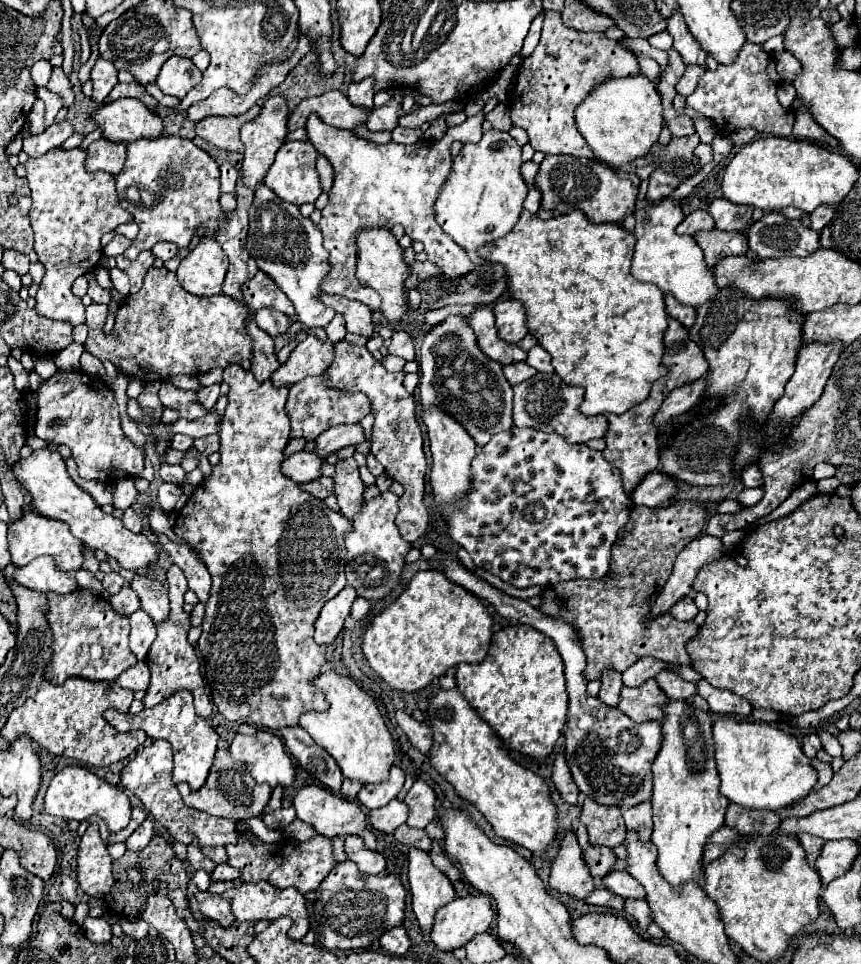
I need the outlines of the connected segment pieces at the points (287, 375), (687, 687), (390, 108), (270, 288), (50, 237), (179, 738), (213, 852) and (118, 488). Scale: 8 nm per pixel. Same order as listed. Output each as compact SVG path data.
M309 336L305 342L297 344L289 360L275 370L273 382L277 386L283 384L293 386L305 376L325 372L331 366L333 358L335 358L335 344L331 344L329 340L321 342L317 336Z
M661 672L657 674L657 682L661 686L661 690L671 698L671 700L689 700L695 696L697 686L693 682L685 682L679 676L675 676L673 672Z
M391 98L381 108L373 108L371 118L367 120L369 132L385 132L385 130L393 132L399 126L401 112L403 112L403 106L395 98Z
M261 270L255 274L255 278L251 278L251 282L247 282L247 286L243 286L243 296L247 298L251 310L267 306L287 314L291 320L297 320L293 302L287 298L287 294L279 290L275 280L269 274L263 274Z
M53 148L47 154L25 162L33 198L29 218L35 232L35 252L45 266L45 276L35 296L35 310L47 318L65 320L73 326L85 322L85 306L81 298L71 292L71 284L99 266L103 258L101 236L115 230L119 224L133 222L131 214L119 206L115 178L107 172L87 172L85 158L87 152L83 148Z
M181 690L173 694L171 698L163 700L155 708L145 708L139 714L119 714L117 710L107 710L103 714L107 722L119 730L145 730L147 736L151 738L165 738L173 746L173 782L187 782L191 790L199 790L209 774L209 768L213 764L213 756L217 752L219 744L219 734L215 728L201 716L197 716L193 708L193 694L187 690Z
M215 846L215 848L205 848L203 854L207 858L211 858L215 864L221 864L221 862L227 862L227 852L225 852L225 846Z
M123 478L123 480L117 480L113 486L111 486L111 492L113 492L113 506L117 510L127 510L129 506L133 506L139 498L139 490L135 488L135 482L131 478Z

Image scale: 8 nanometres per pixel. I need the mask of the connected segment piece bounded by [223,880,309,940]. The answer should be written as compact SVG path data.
M257 882L257 884L239 884L235 888L229 888L223 892L225 898L231 900L231 912L239 922L247 920L277 920L281 916L289 916L293 920L291 926L291 938L301 940L307 930L309 930L309 916L307 916L307 906L305 906L305 896L297 888L285 888L279 890L271 886L269 882Z

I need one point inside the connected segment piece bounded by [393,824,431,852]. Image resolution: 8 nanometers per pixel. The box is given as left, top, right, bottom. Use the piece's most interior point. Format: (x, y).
(411, 836)

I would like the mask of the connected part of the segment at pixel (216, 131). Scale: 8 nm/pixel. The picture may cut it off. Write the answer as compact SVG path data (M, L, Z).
M259 106L249 108L245 114L241 116L211 116L211 118L203 118L201 122L195 124L195 130L201 138L205 138L207 142L223 148L223 150L231 150L231 152L243 152L243 142L239 140L239 126L251 122L257 118L257 114L261 112Z

